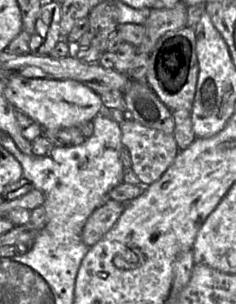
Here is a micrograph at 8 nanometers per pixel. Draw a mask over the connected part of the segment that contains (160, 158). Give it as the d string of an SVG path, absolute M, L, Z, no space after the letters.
M126 117L120 124L122 144L128 149L131 168L147 187L160 179L175 160L179 149L172 134L143 126Z

